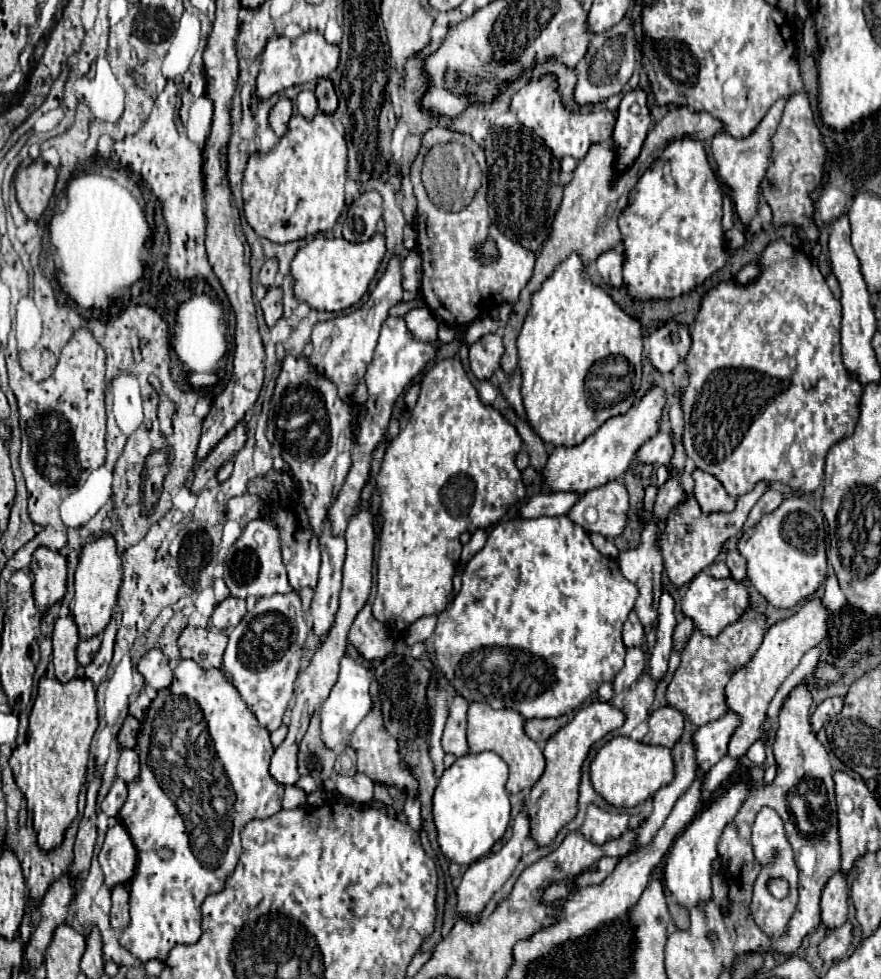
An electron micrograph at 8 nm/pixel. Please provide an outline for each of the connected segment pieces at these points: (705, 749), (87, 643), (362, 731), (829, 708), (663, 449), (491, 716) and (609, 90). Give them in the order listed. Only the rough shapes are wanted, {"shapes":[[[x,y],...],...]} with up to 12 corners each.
{"shapes":[[[740,716],[722,718],[698,728],[692,740],[702,770],[728,754],[728,742]],[[98,636],[80,640],[78,664],[88,666],[100,648]],[[382,702],[348,746],[372,782],[418,792],[400,744],[384,728]],[[826,698],[810,716],[812,732],[818,734],[842,708],[842,698]],[[658,432],[640,446],[636,458],[644,464],[668,466],[672,436]],[[472,702],[470,752],[496,752],[518,794],[544,774],[544,754],[518,710]],[[634,20],[590,38],[578,104],[614,96],[634,72]]]}

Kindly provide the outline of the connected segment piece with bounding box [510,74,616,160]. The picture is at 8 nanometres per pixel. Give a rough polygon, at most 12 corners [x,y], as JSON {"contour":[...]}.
{"contour":[[546,74],[512,96],[510,110],[560,160],[584,160],[608,142],[616,112],[570,114]]}

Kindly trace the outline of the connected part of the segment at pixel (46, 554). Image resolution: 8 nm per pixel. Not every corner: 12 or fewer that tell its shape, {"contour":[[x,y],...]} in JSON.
{"contour":[[46,546],[32,554],[38,608],[66,592],[66,558]]}

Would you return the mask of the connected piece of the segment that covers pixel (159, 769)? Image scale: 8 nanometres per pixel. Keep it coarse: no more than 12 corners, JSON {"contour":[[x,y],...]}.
{"contour":[[180,660],[138,732],[120,944],[200,938],[200,904],[282,806],[268,730]]}

